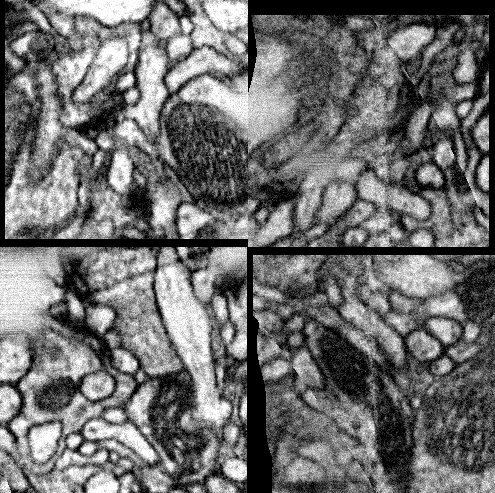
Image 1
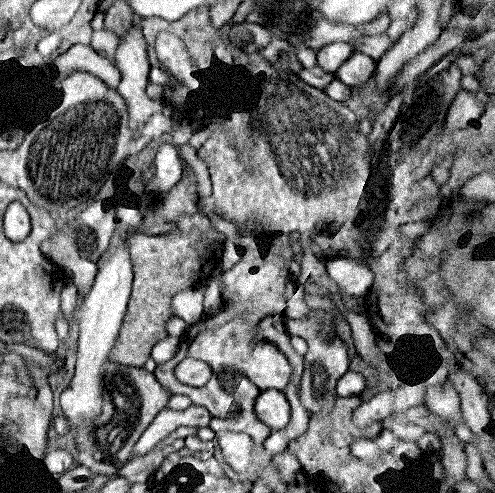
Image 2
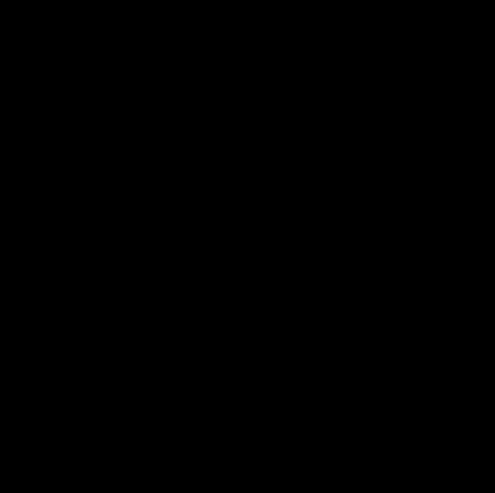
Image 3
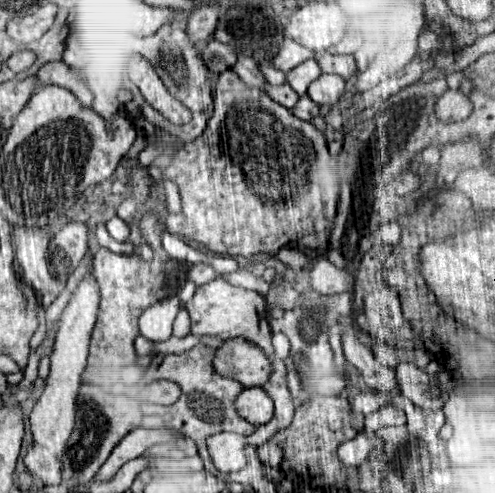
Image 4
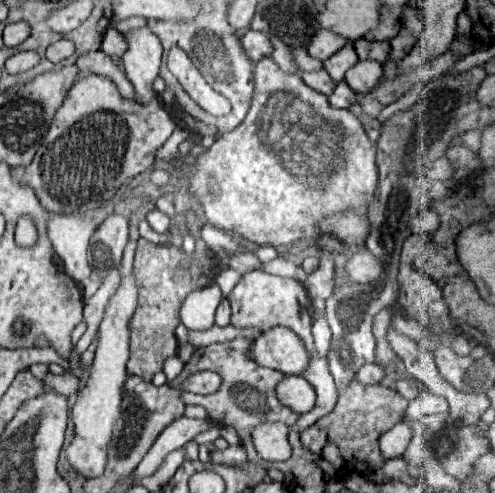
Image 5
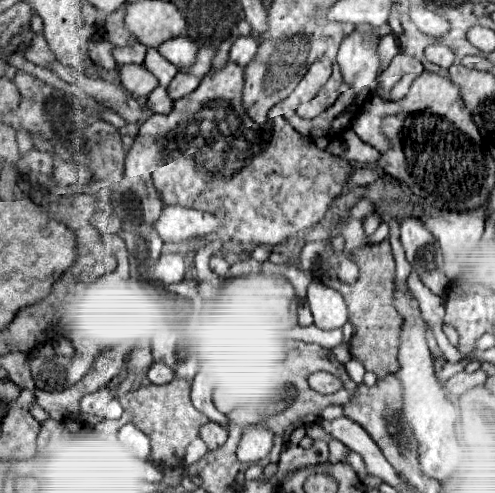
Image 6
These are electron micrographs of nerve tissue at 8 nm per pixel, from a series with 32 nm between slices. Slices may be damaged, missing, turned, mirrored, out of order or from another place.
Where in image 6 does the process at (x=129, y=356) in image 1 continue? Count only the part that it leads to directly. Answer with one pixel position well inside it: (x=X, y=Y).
(x=356, y=372)

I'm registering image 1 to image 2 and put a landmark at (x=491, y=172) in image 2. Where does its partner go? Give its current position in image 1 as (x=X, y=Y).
(x=293, y=456)

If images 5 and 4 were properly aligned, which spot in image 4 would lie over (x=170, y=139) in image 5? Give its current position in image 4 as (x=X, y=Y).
(x=130, y=150)

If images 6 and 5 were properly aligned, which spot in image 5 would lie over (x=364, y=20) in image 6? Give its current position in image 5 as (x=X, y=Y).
(x=135, y=14)

